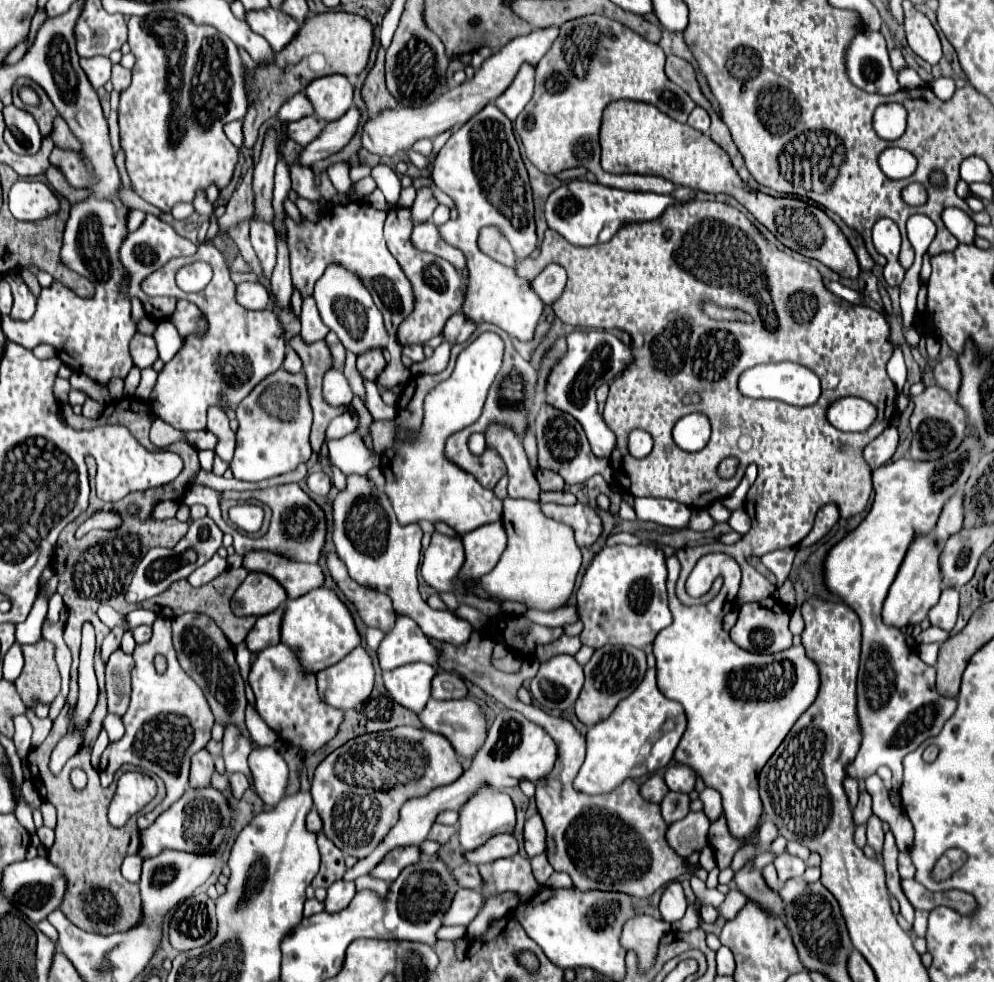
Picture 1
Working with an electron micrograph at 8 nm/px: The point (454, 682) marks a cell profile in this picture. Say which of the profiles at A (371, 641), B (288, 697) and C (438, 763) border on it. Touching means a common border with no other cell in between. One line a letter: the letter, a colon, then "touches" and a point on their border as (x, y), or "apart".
A: apart
B: apart
C: apart

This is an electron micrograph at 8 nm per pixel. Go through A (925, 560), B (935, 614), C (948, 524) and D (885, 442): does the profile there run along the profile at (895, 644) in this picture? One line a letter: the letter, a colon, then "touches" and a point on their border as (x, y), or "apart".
A: touches (894, 579)
B: apart
C: touches (941, 510)
D: touches (881, 465)

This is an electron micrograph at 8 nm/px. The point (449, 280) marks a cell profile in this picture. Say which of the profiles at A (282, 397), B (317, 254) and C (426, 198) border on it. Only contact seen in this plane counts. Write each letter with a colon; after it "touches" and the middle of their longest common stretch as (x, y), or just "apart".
A: apart
B: touches (401, 271)
C: touches (410, 216)

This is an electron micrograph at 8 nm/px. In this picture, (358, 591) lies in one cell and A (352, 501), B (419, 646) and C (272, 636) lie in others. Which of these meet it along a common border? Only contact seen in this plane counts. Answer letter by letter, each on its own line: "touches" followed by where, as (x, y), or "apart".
A: touches (366, 586)
B: touches (393, 626)
C: apart

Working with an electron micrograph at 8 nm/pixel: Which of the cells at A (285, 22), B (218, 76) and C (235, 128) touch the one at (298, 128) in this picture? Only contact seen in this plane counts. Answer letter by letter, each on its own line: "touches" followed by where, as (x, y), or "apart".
A: apart
B: apart
C: apart

